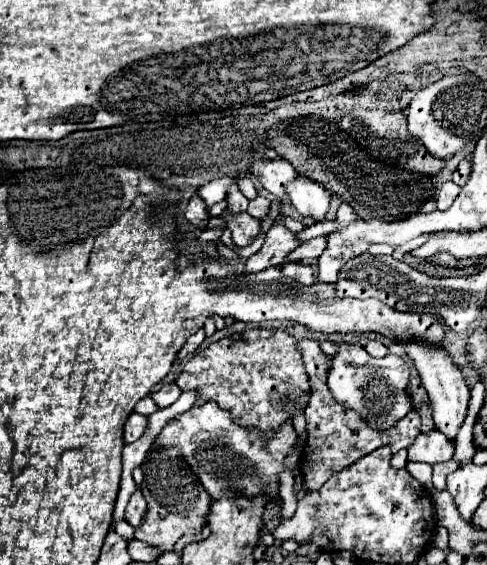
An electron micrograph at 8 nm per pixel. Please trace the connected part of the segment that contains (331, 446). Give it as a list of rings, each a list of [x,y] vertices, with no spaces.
[[[298,340],[298,348],[304,356],[304,366],[306,366],[306,372],[310,376],[310,386],[312,386],[310,404],[304,410],[308,440],[306,440],[306,446],[302,450],[302,458],[300,458],[300,472],[302,472],[304,486],[306,486],[308,492],[320,490],[320,486],[332,474],[344,470],[346,466],[354,464],[356,460],[360,460],[362,456],[374,452],[376,448],[390,446],[392,452],[398,452],[402,448],[408,448],[416,440],[416,436],[420,434],[420,426],[422,426],[420,416],[418,416],[416,410],[410,410],[390,430],[378,432],[378,430],[370,428],[368,422],[362,416],[358,416],[354,410],[348,410],[348,406],[344,406],[344,404],[340,404],[332,398],[332,392],[326,386],[326,378],[328,378],[332,358],[320,350],[318,342],[316,340]]]

